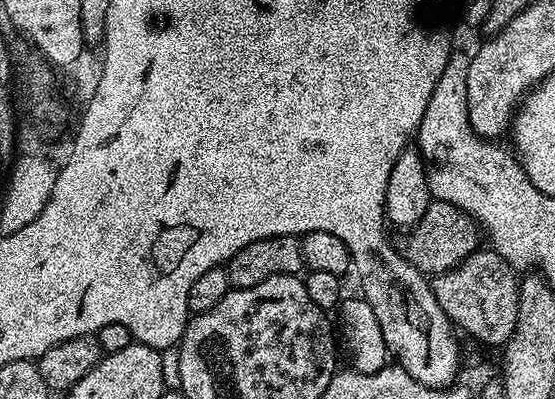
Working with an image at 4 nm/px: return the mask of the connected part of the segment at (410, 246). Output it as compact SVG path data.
M434 200L429 204L429 208L425 208L425 216L421 216L419 223L412 226L402 237L401 253L404 260L424 276L449 272L453 267L460 266L481 246L481 231L475 219L453 204Z

